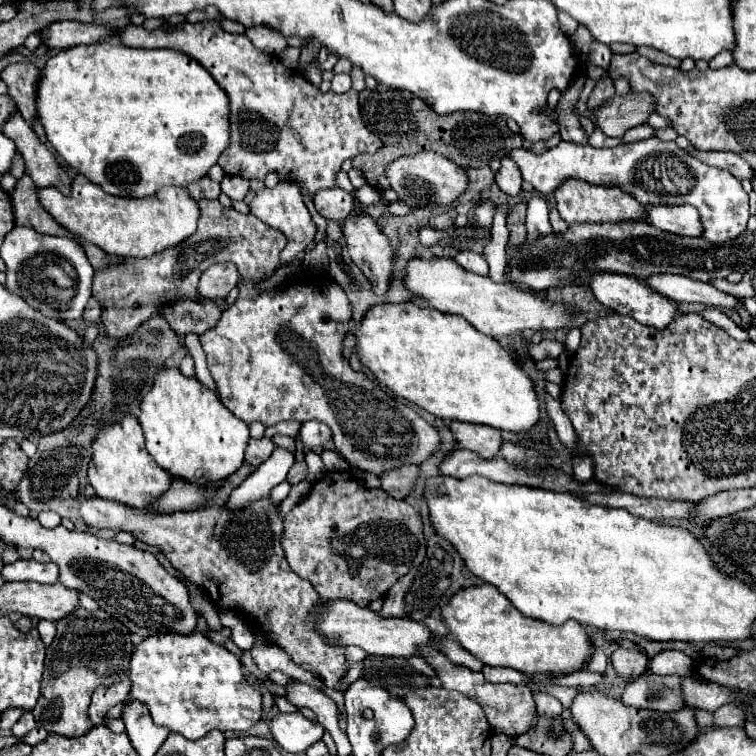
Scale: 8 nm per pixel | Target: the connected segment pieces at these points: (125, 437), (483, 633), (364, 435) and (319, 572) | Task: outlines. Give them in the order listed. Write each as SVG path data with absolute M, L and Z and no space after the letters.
M134 416L122 418L118 424L98 422L98 438L92 444L94 456L88 468L88 480L96 494L104 500L112 500L136 510L146 510L152 506L154 498L158 500L164 492L168 492L172 478L162 470L144 448L144 436L138 420Z
M490 584L470 586L454 594L452 602L442 608L442 618L458 642L488 666L508 666L522 674L572 674L580 672L594 654L592 642L578 622L570 620L562 626L550 626L542 620L522 616Z
M320 278L290 284L282 292L258 292L252 282L242 280L236 302L222 312L214 330L200 336L208 368L218 386L220 402L246 424L258 420L266 426L274 426L282 420L320 420L330 426L338 454L344 456L350 466L376 476L388 470L398 470L404 464L418 466L440 448L440 434L436 426L428 424L406 402L394 400L388 390L374 386L362 370L352 370L342 352L344 336L350 332L350 320L352 306L334 280Z
M330 472L286 514L282 548L290 568L300 578L308 580L324 600L352 600L358 606L368 606L372 600L382 598L396 580L400 580L412 566L422 564L426 556L426 540L418 508L392 498L380 488L368 490L348 472Z

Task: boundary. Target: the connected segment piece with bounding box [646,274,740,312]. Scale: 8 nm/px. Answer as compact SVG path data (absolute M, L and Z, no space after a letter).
M656 274L656 276L650 276L646 284L676 302L702 302L706 306L718 306L720 310L732 310L732 312L738 312L740 308L738 298L734 298L732 294L726 294L710 284L694 282L692 278Z

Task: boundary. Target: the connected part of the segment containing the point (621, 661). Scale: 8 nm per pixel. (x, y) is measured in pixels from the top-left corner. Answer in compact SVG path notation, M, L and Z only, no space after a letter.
M618 648L612 654L612 666L622 680L634 680L644 674L644 670L648 666L648 656L642 650Z

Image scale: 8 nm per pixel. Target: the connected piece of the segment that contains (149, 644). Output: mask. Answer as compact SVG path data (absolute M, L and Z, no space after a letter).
M194 632L188 636L178 634L154 634L148 636L140 646L136 646L132 660L130 660L130 680L132 690L130 698L142 700L154 718L156 724L168 726L170 732L184 734L186 738L202 738L210 730L222 732L242 732L254 726L260 720L262 712L262 694L260 690L252 688L242 672L240 660L230 654L224 646L210 642L202 632Z

